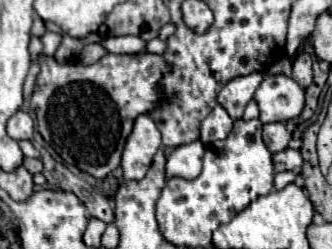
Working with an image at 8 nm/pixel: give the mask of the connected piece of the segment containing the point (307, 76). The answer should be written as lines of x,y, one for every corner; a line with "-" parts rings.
303,50
295,56
293,60
293,74
291,74
303,88
307,88
313,82
313,72
311,72
311,56

